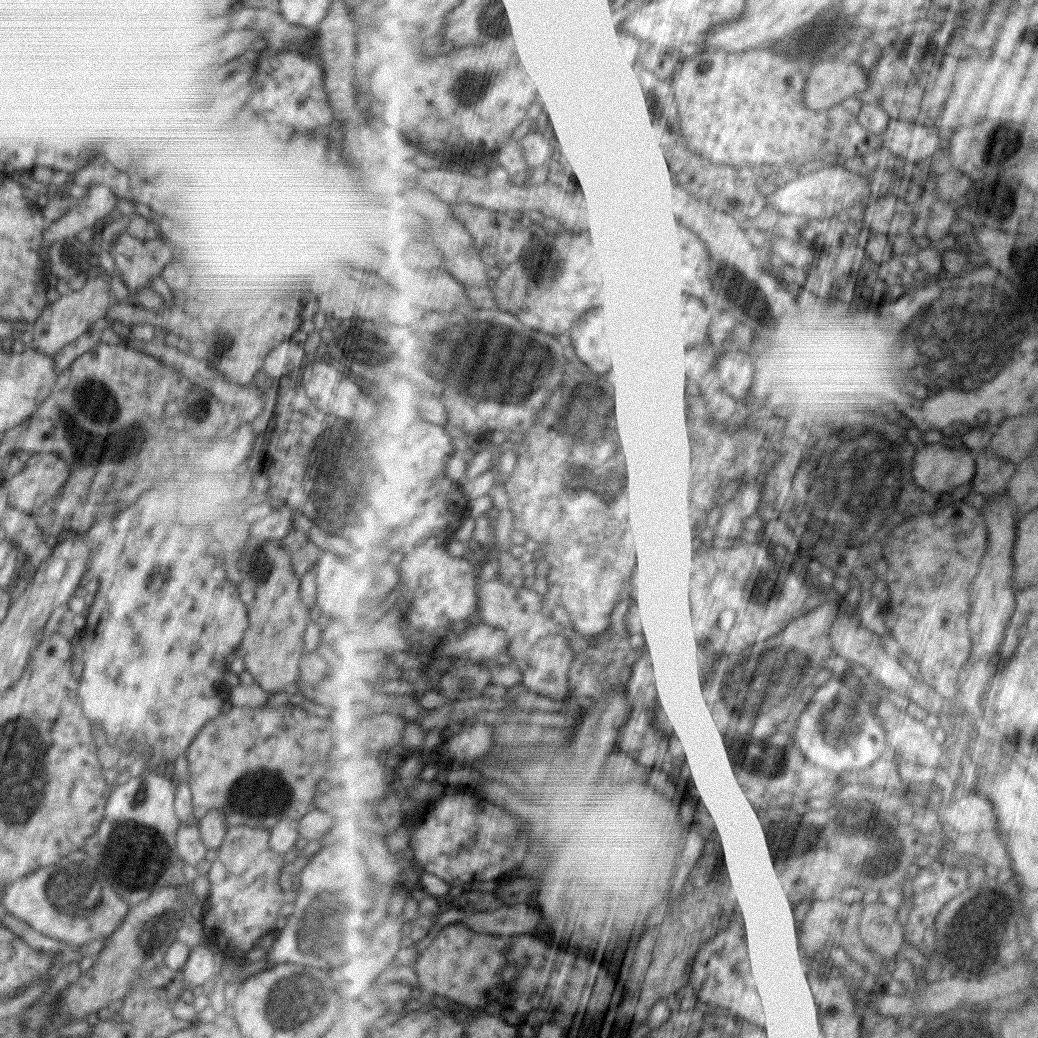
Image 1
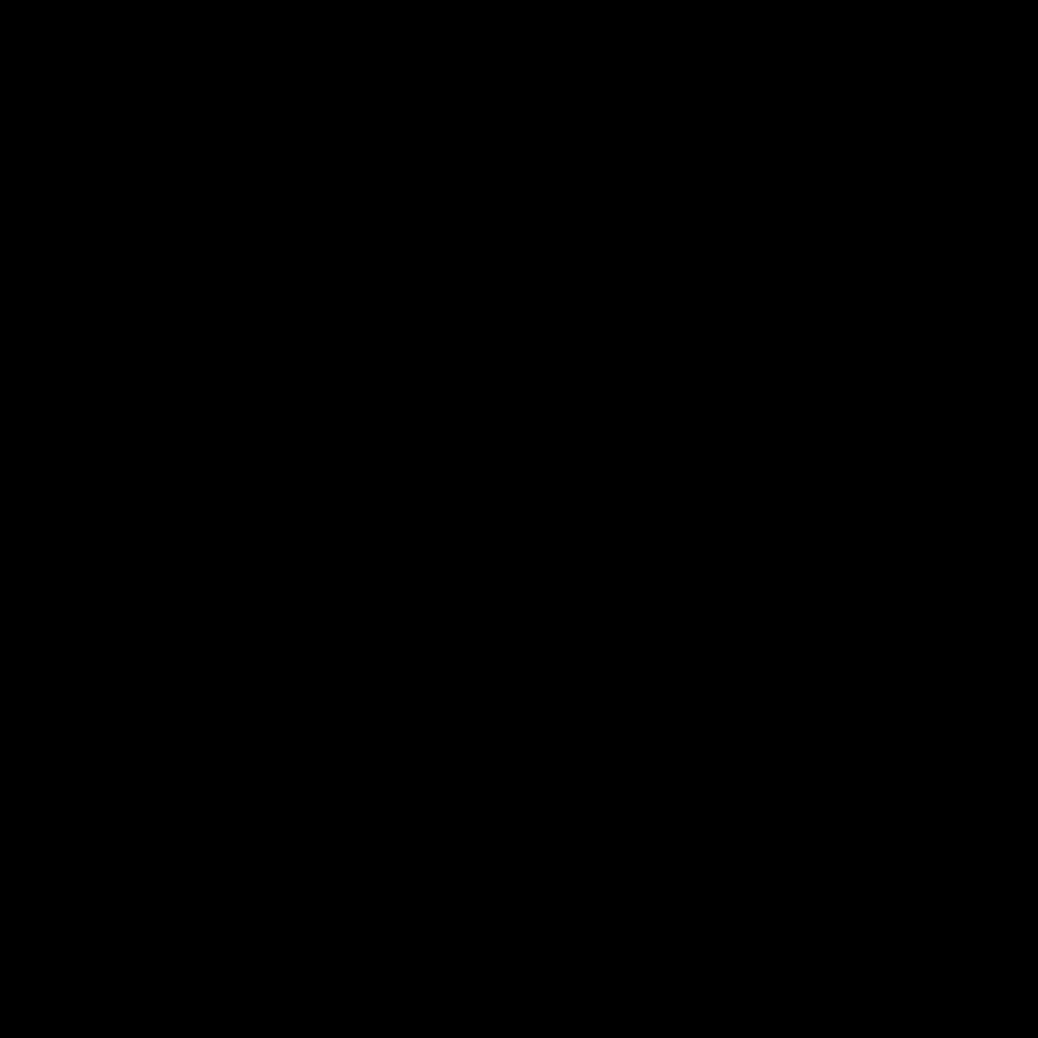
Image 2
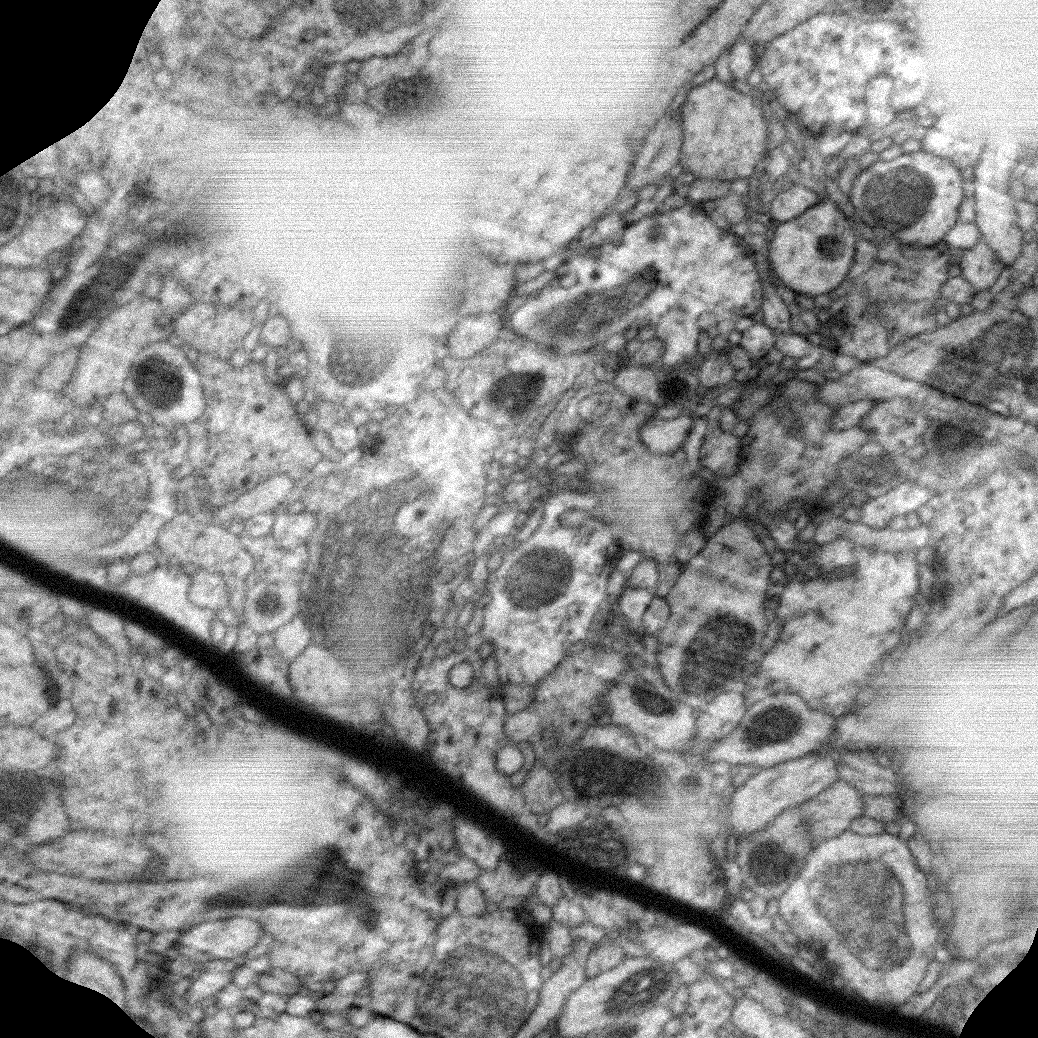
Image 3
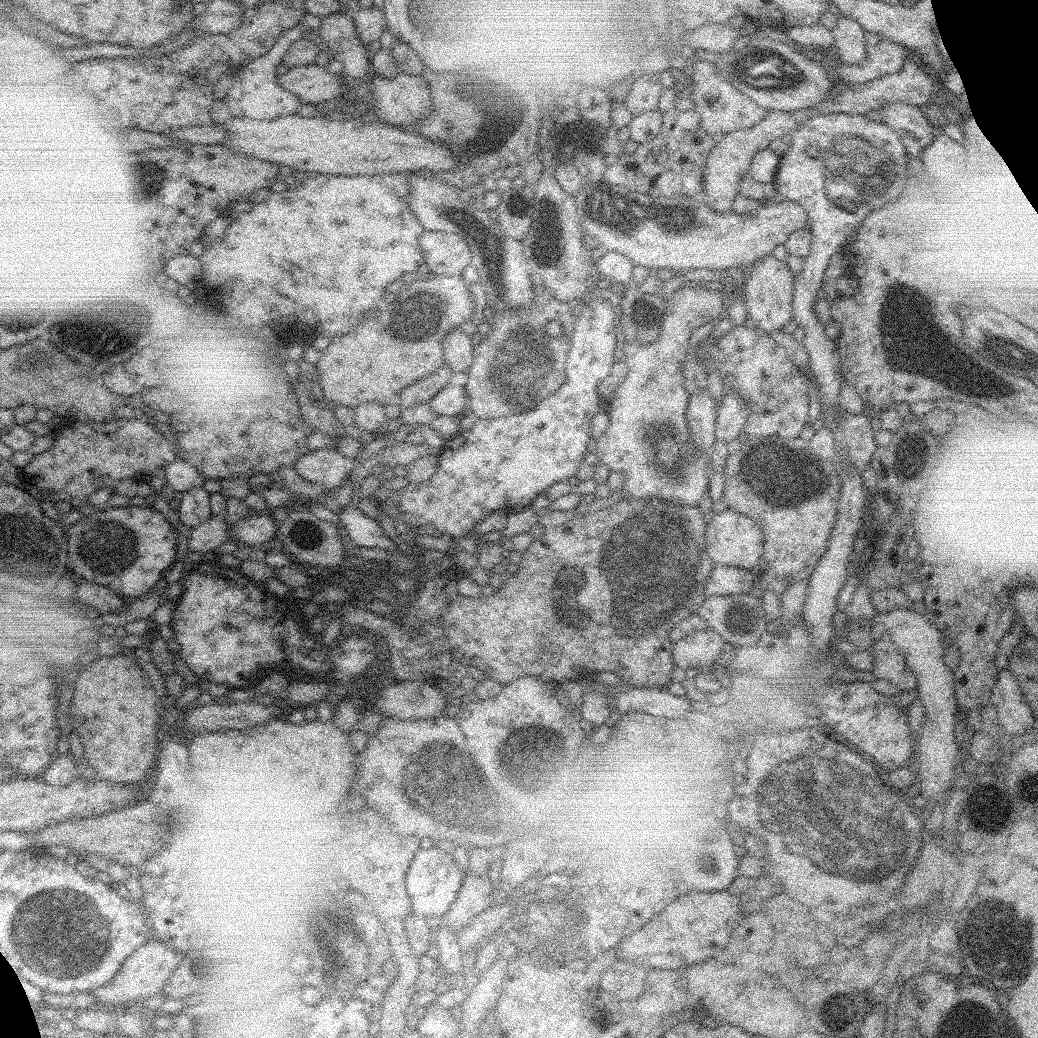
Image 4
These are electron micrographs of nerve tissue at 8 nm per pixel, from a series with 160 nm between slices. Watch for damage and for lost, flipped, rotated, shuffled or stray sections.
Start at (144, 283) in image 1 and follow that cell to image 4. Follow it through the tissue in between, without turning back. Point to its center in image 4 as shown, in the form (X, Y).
(646, 93)

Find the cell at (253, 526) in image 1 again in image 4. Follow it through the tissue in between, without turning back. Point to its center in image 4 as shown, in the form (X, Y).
(458, 350)

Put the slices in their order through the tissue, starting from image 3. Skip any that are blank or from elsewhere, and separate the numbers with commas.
3, 4, 1

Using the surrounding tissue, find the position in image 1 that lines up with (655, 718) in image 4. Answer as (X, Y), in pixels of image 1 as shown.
(789, 460)

